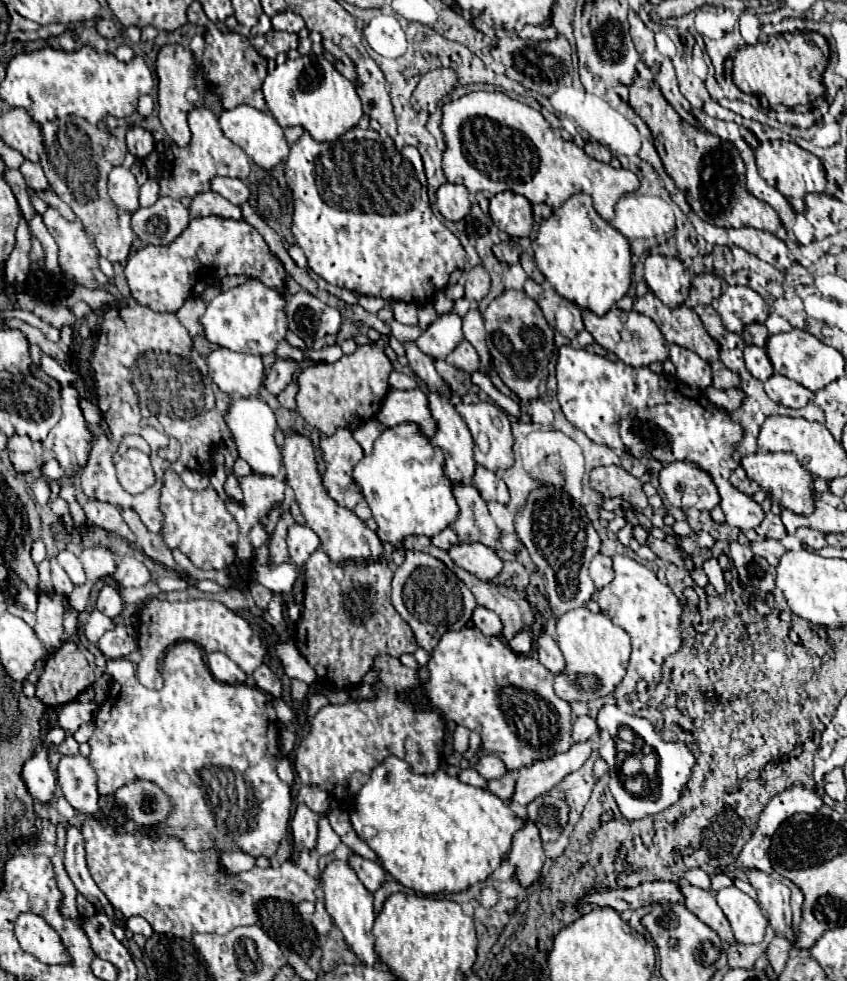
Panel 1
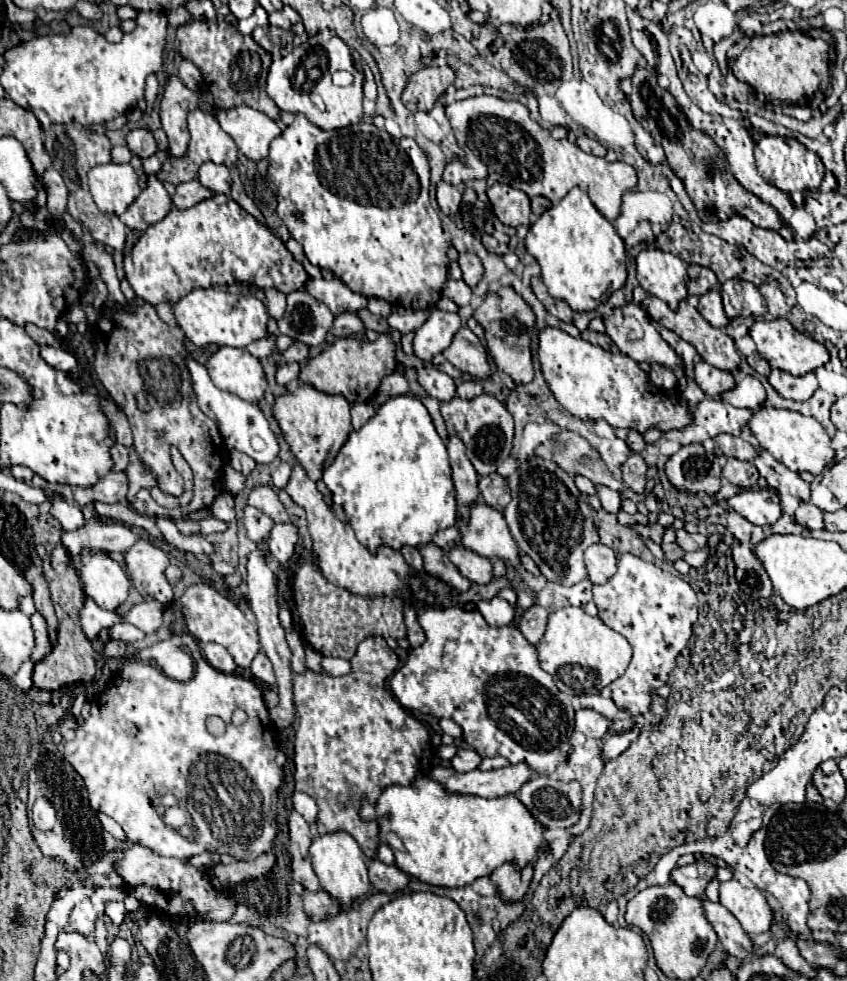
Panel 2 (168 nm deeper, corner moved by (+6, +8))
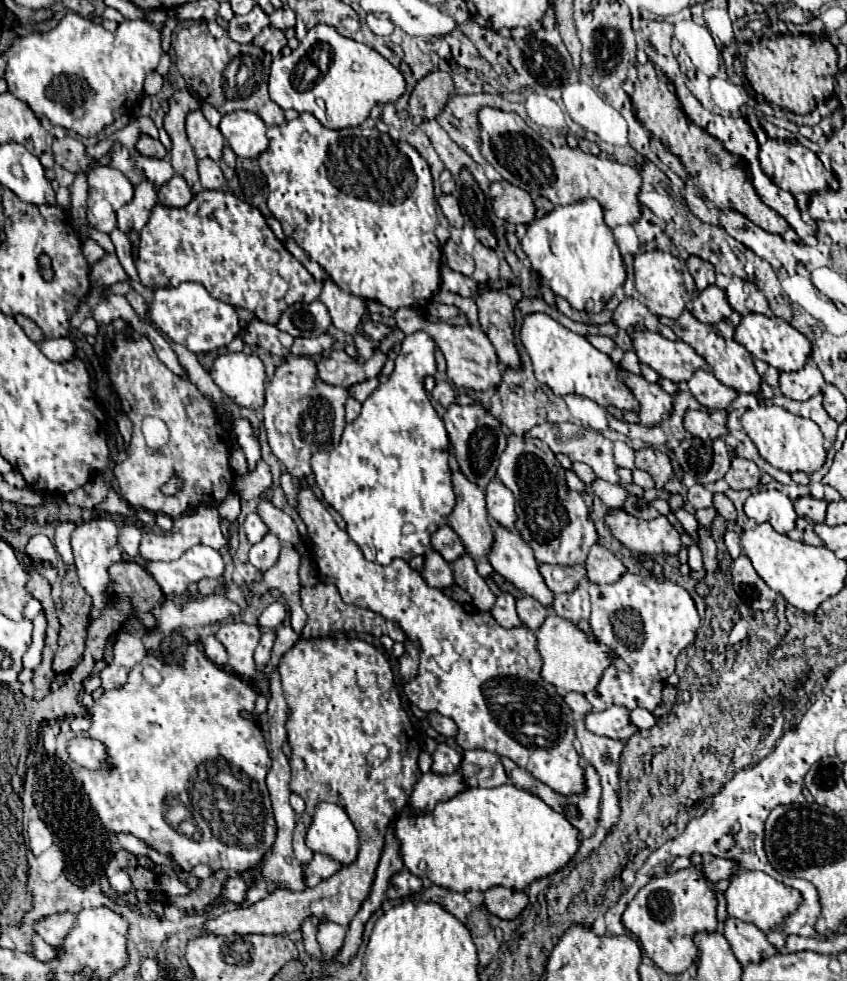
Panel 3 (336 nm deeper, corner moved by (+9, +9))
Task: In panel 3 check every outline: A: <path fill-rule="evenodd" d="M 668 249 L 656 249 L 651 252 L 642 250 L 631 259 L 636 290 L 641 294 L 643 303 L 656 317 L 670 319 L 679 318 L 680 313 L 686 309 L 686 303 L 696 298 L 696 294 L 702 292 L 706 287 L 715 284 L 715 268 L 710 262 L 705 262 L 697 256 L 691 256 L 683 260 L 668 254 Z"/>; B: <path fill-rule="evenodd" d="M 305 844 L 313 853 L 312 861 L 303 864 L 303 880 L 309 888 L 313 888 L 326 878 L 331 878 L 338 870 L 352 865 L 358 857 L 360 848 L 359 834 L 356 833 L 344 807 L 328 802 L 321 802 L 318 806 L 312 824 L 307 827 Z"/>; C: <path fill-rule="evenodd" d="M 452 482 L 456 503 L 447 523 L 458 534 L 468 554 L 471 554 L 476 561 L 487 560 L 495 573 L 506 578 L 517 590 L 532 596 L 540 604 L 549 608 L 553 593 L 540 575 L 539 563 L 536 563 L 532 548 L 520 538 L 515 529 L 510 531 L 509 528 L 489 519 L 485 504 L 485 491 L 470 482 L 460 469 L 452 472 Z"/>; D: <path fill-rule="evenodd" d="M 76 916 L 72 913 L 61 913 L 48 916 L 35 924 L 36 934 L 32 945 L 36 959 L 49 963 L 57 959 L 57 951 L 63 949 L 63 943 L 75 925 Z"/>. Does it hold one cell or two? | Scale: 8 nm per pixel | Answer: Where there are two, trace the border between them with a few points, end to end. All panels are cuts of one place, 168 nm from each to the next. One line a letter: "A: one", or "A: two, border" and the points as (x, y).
A: two, border (684, 260), (691, 276), (697, 292)
B: two, border (313, 853), (322, 853), (344, 867)
C: two, border (494, 522), (492, 524), (493, 537), (484, 557), (485, 559)
D: two, border (36, 933), (46, 942), (56, 951)

